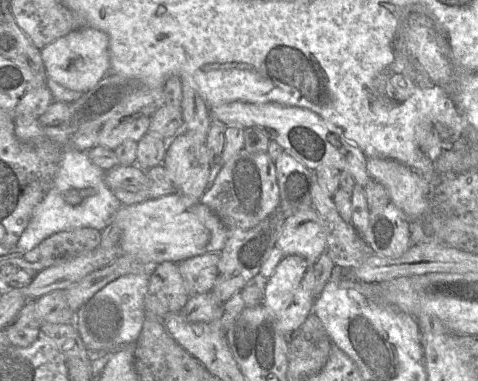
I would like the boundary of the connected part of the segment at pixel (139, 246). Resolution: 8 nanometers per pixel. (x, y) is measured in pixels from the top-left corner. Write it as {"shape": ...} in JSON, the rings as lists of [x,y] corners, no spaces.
{"shape":[[[178,193],[148,199],[132,205],[122,205],[111,218],[121,230],[121,254],[132,254],[146,264],[159,265],[169,261],[179,263],[207,253],[220,253],[229,230],[200,200]]]}

